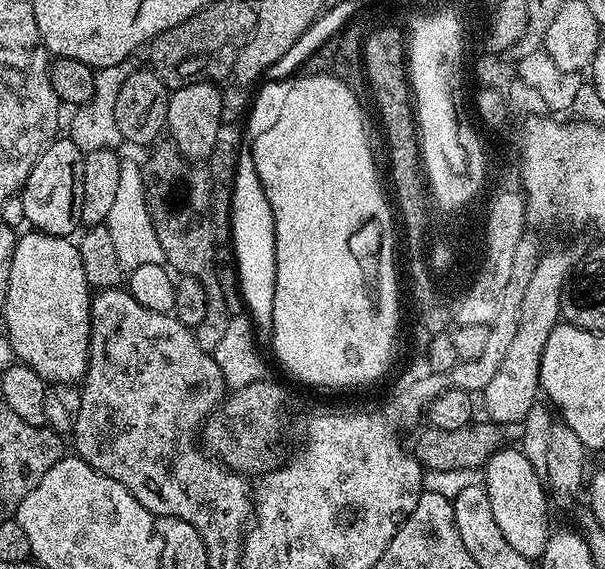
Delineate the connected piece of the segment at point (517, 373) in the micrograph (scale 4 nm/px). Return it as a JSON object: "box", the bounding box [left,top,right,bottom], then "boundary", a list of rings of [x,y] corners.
{"box":[482,247,583,425],"boundary":[[[553,247],[542,254],[539,265],[535,265],[535,273],[531,273],[531,282],[524,290],[523,305],[519,307],[519,324],[515,329],[514,340],[507,349],[507,354],[503,357],[502,364],[497,367],[495,377],[488,382],[482,390],[483,405],[486,415],[492,422],[498,425],[504,425],[511,422],[524,422],[530,413],[533,402],[541,391],[541,358],[543,349],[547,345],[547,337],[559,325],[561,319],[561,292],[564,291],[566,283],[569,282],[575,264],[580,260],[583,254],[582,248],[577,247]]]}

